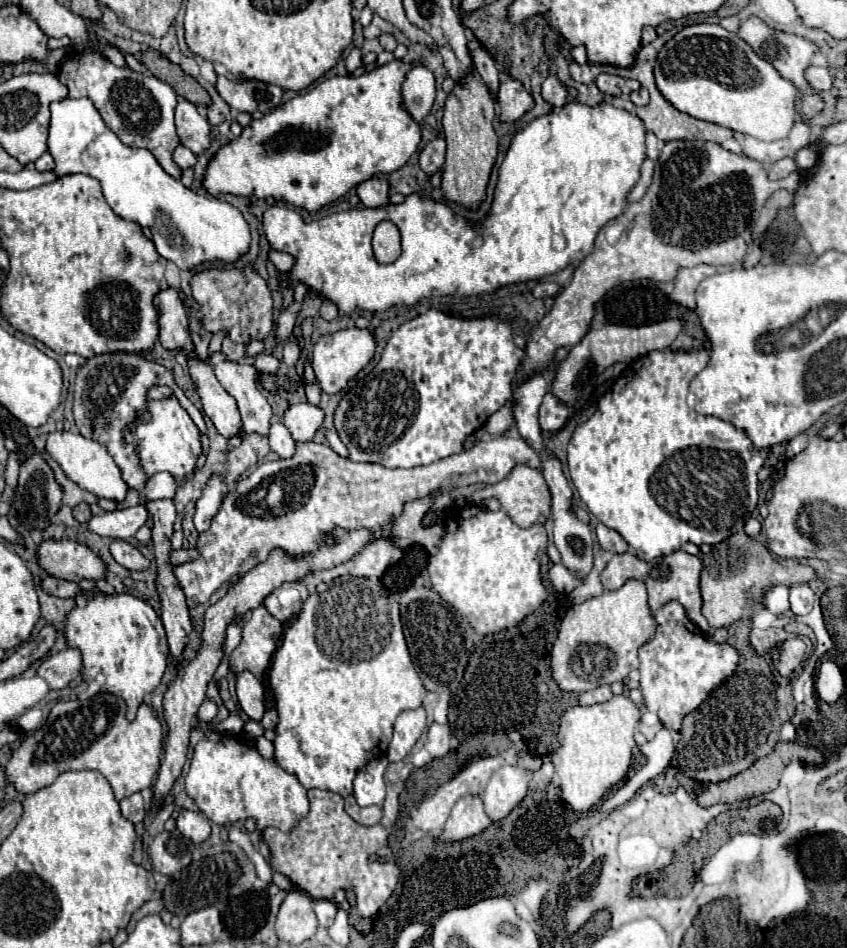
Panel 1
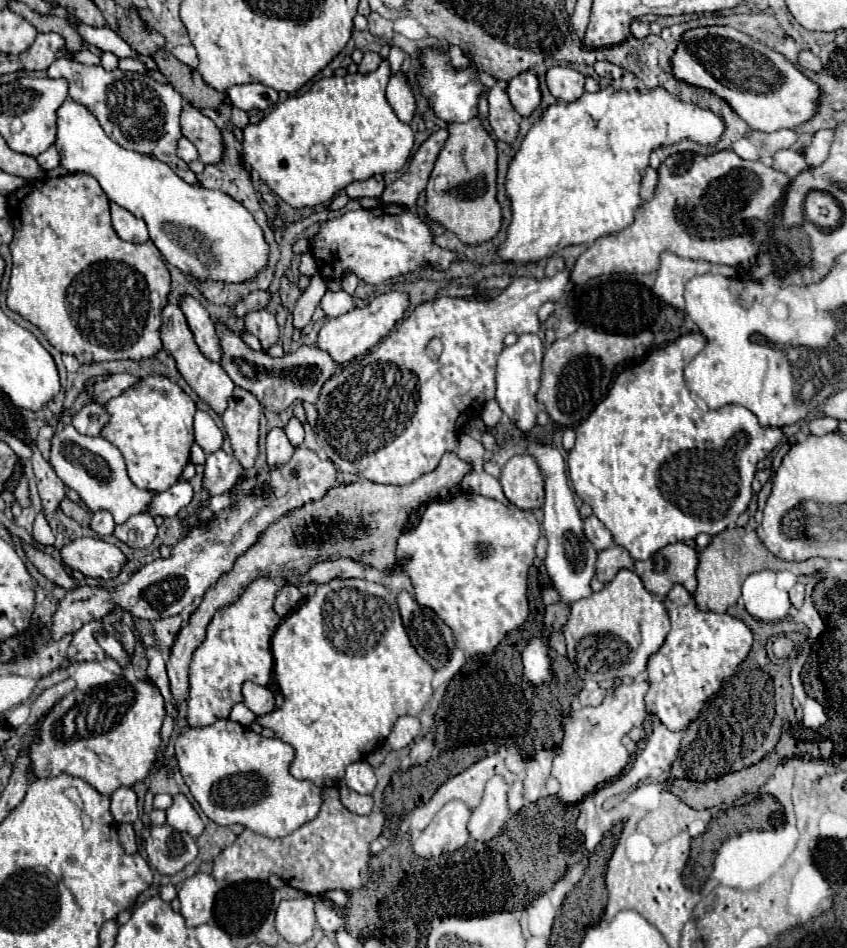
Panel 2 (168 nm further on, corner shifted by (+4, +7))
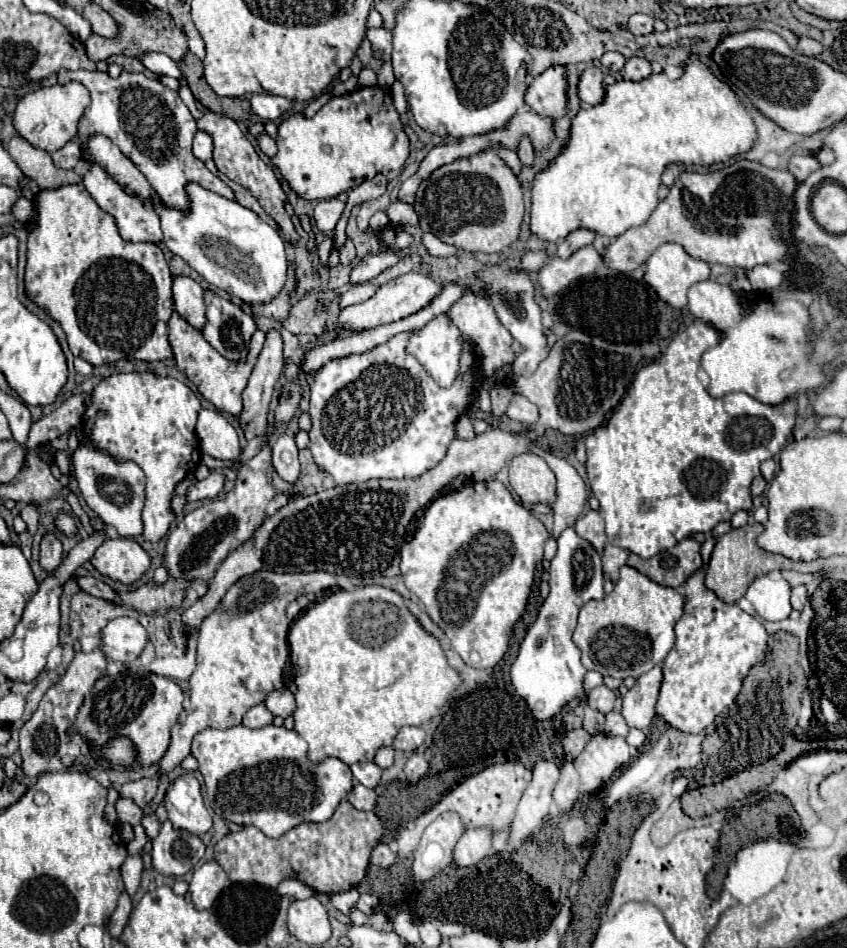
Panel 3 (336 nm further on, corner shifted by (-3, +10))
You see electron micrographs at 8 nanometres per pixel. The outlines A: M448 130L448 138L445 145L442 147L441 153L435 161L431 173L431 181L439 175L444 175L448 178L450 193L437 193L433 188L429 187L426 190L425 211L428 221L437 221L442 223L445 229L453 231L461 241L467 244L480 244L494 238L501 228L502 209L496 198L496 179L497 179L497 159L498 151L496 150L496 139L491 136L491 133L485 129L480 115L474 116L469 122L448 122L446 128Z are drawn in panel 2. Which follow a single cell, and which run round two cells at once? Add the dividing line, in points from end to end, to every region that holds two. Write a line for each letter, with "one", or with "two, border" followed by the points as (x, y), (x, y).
A: one

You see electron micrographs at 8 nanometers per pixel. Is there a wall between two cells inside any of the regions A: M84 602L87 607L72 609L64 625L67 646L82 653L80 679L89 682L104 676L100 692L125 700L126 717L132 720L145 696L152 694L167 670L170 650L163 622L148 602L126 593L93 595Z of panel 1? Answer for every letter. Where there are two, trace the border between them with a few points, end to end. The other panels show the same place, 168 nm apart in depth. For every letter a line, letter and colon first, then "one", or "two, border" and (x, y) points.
A: one

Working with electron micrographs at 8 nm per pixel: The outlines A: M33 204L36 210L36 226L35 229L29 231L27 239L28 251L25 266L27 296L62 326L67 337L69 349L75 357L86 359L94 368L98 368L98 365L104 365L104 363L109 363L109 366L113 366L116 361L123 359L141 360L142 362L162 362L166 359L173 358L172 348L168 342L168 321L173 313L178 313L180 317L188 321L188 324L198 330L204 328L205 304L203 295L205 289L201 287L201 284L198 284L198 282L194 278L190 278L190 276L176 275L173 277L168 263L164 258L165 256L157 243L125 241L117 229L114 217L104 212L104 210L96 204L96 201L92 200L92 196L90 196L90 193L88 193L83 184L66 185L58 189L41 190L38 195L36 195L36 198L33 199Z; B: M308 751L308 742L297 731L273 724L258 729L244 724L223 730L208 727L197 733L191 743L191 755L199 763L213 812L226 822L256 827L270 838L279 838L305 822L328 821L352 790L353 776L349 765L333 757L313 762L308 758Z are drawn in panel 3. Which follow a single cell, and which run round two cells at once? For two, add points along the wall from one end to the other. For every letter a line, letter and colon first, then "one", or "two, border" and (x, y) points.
A: two, border (173, 277), (171, 281), (171, 294), (175, 311)
B: one

